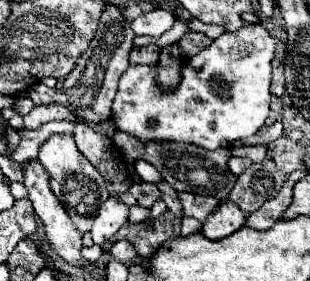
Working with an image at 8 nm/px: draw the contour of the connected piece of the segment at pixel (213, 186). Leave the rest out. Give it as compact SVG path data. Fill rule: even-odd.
M115 131L113 143L117 143L117 149L121 149L121 153L125 155L125 159L129 163L133 163L135 159L145 159L151 165L155 165L157 171L163 175L163 179L179 193L189 191L189 193L199 193L199 195L213 195L219 201L225 201L229 191L235 185L235 179L237 179L229 173L229 167L227 167L229 149L207 151L207 149L201 149L197 145L171 143L171 141L157 141L157 143L143 145L133 135L123 133L123 131Z

